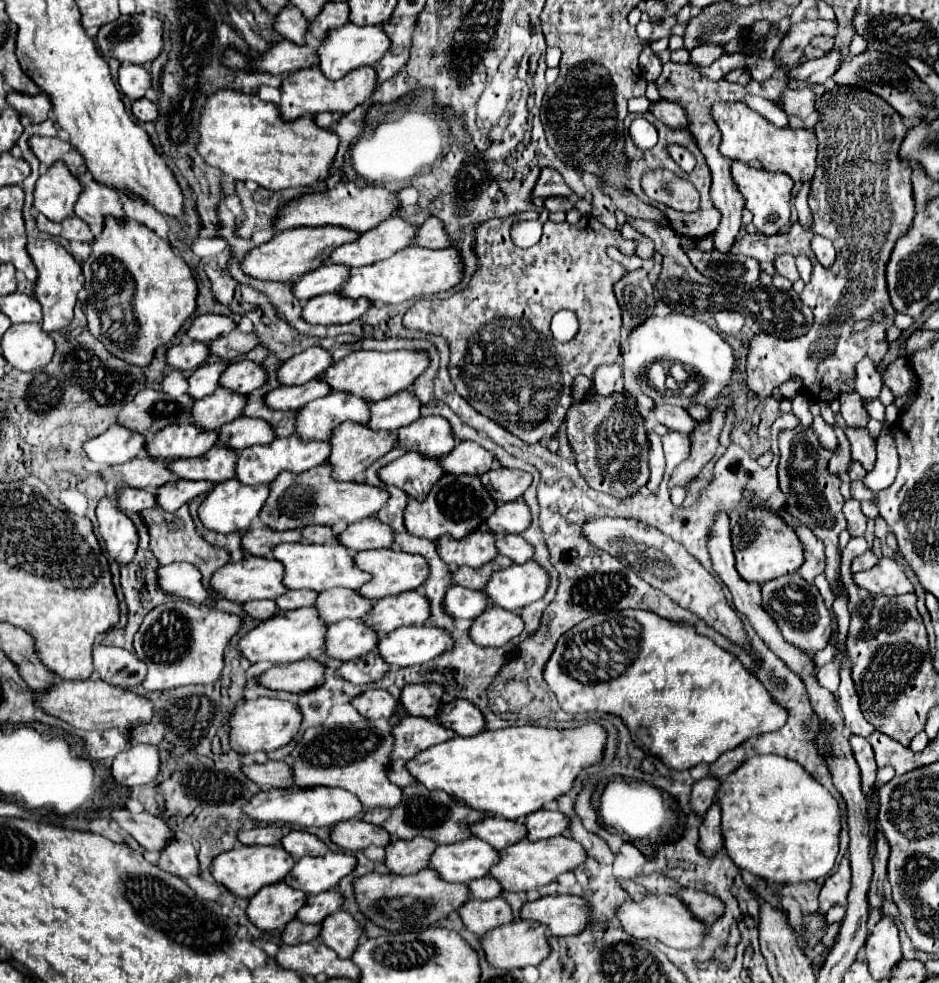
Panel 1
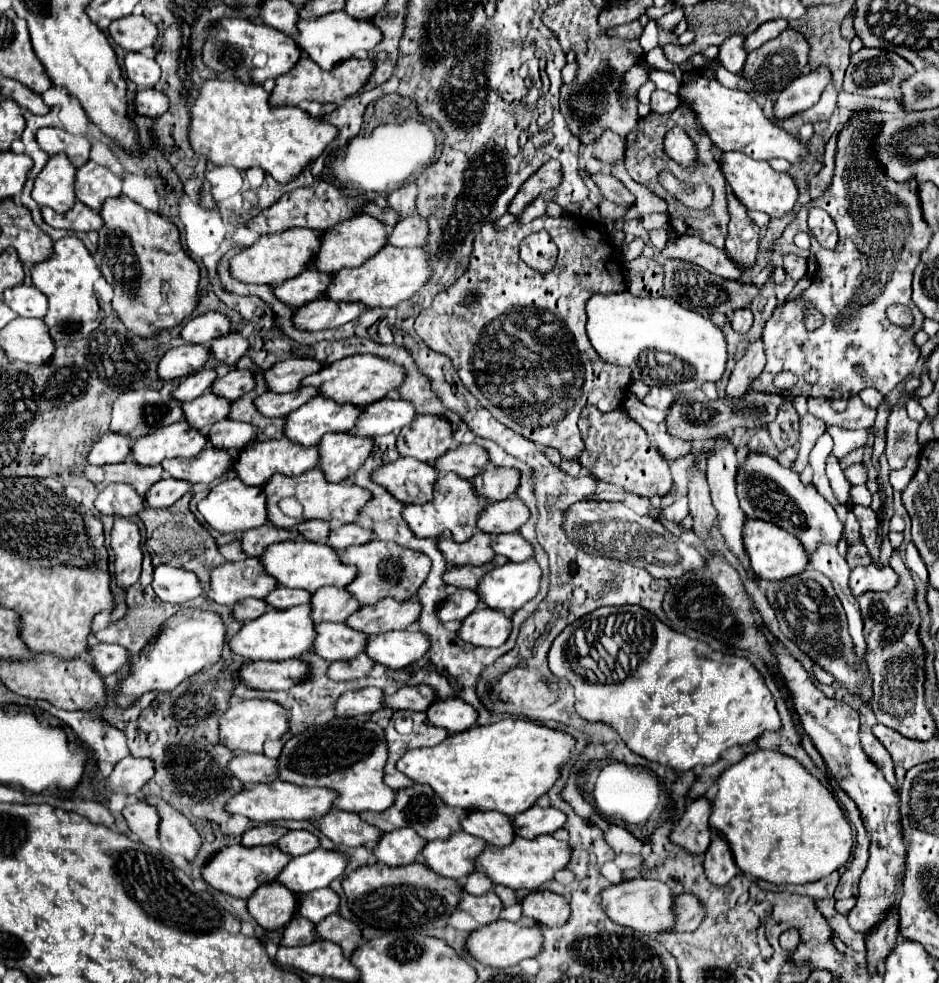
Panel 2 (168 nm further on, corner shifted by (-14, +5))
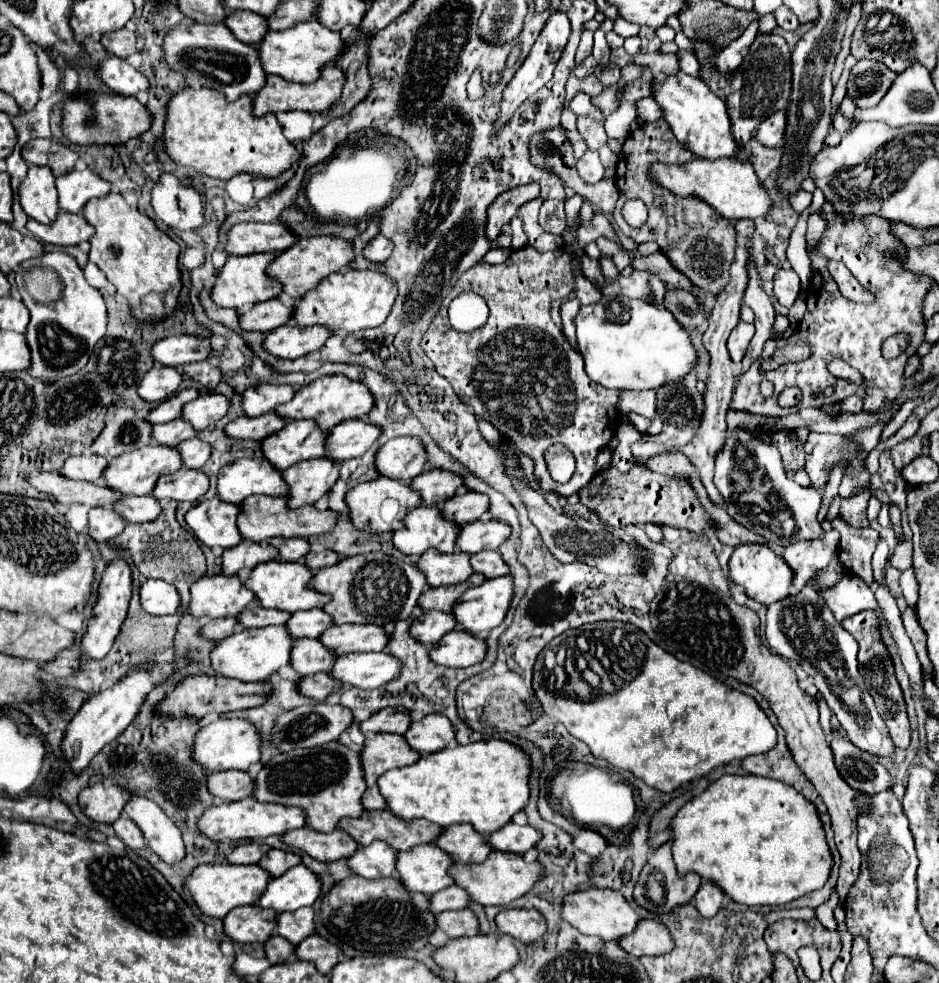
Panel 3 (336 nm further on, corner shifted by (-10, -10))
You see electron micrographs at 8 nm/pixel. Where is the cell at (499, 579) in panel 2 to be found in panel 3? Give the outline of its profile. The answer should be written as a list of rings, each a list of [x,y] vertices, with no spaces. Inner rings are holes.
[[[500,576],[492,580],[484,580],[484,584],[476,588],[468,588],[458,606],[452,606],[452,616],[460,630],[470,634],[488,634],[494,626],[498,626],[510,606],[512,600],[512,578]]]

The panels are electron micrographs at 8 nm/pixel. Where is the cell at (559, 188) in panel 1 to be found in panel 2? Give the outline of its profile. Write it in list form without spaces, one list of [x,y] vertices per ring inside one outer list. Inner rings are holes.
[[[548,161],[544,167],[540,167],[520,189],[520,193],[512,199],[508,213],[520,215],[540,193],[552,191],[560,185],[562,181],[562,169],[558,161]]]

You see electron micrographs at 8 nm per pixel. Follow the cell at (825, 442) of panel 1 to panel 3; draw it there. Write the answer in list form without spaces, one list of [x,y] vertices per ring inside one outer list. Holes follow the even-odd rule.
[[[830,530],[820,540],[798,540],[796,544],[788,544],[788,548],[784,548],[782,558],[794,572],[789,589],[791,596],[800,592],[804,588],[804,582],[808,582],[812,576],[816,576],[816,572],[826,568],[832,558],[836,558],[838,540],[840,534],[836,530]]]

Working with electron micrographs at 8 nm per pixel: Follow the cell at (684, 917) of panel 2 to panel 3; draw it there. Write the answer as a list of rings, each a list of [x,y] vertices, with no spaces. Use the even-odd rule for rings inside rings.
[[[640,920],[636,932],[622,936],[618,940],[618,946],[632,956],[660,956],[674,948],[674,942],[670,938],[670,932],[662,924],[654,920]]]

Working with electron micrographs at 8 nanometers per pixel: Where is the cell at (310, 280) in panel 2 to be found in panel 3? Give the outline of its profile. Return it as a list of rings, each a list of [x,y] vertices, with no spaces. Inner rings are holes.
[[[268,300],[268,302],[260,302],[254,308],[250,308],[248,312],[242,312],[238,316],[240,320],[240,328],[246,332],[270,332],[272,328],[284,326],[286,322],[290,322],[292,318],[292,308],[284,306],[278,300]]]

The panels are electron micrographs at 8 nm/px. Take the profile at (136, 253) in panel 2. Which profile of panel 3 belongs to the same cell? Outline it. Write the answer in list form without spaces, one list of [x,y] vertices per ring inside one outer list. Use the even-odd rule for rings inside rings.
[[[110,192],[102,200],[90,200],[82,214],[96,228],[96,234],[90,240],[90,262],[94,262],[116,286],[116,292],[132,304],[136,320],[158,322],[164,316],[170,316],[182,288],[178,270],[180,246],[158,230],[154,220],[140,214],[138,208],[128,206],[122,194]]]

